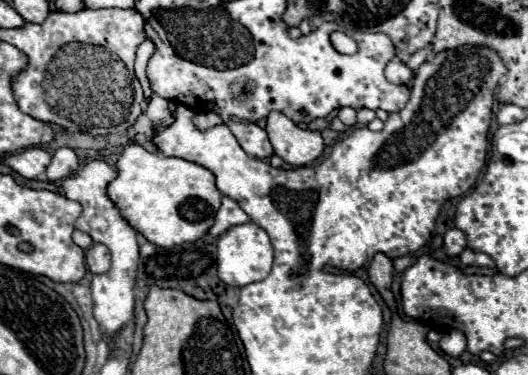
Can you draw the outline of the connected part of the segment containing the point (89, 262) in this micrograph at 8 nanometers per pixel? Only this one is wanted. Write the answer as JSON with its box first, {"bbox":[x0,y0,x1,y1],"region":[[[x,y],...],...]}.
{"bbox":[86,244,110,276],"region":[[[92,244],[86,250],[86,266],[94,276],[108,272],[108,268],[110,268],[110,252],[108,252],[108,248],[104,244]]]}

